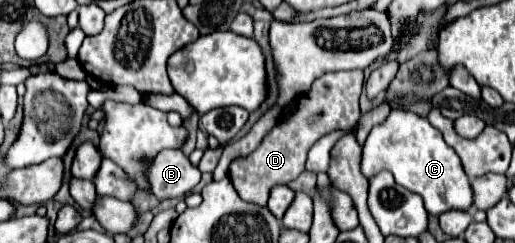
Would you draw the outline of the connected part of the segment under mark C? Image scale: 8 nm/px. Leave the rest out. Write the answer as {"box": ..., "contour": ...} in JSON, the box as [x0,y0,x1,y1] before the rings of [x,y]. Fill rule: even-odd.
{"box":[361,110,473,214],"contour":[[[391,110],[387,120],[373,126],[361,154],[361,172],[371,178],[373,174],[389,170],[395,182],[423,198],[429,214],[443,214],[447,210],[469,210],[473,204],[471,180],[461,168],[459,156],[445,144],[441,132],[409,110]]]}

